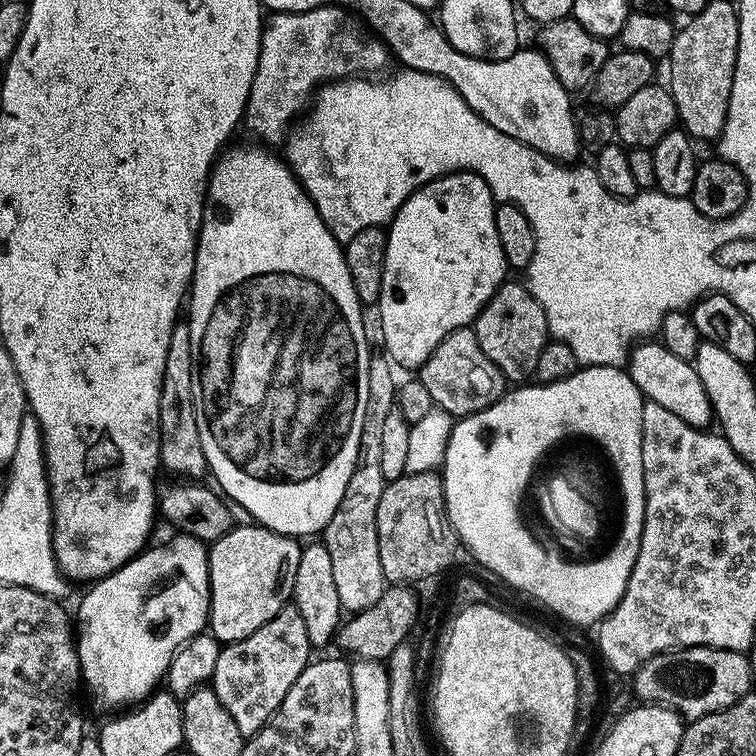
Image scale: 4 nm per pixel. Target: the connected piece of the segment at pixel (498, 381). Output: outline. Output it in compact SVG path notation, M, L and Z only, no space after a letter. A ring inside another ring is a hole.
M475 327L454 330L426 358L426 362L418 369L418 378L422 386L430 393L433 405L446 411L453 418L469 416L499 400L506 391L506 381L498 366L482 354L482 346L478 346Z

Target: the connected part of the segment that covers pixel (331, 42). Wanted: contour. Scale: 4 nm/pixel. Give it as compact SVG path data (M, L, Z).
M333 6L305 12L273 12L262 24L260 57L254 82L250 86L250 98L248 108L244 112L243 127L245 129L248 127L258 139L265 140L260 141L265 145L276 146L272 144L278 143L280 139L281 143L285 139L286 133L293 127L297 117L313 103L321 86L337 80L364 78L369 74L383 73L380 71L387 66L388 60L390 61L390 53L383 40L371 31L359 16L347 8Z

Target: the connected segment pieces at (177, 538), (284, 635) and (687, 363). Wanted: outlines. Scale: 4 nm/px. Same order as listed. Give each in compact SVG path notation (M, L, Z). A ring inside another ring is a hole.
M183 534L173 535L173 540L168 540L165 544L160 544L157 548L153 546L145 547L139 556L122 565L117 572L111 572L109 576L101 576L99 580L91 585L92 588L80 600L80 609L74 612L74 643L76 653L80 659L80 674L83 683L101 700L104 704L124 704L120 706L132 706L137 702L157 691L156 684L165 679L168 667L172 661L172 655L180 649L190 638L194 638L198 633L205 631L208 622L208 548L205 541L186 536Z
M285 606L270 622L258 626L254 634L221 647L210 686L246 738L262 731L264 723L282 706L282 698L310 662L308 652L306 622L302 622L302 614L295 606Z
M640 342L628 353L626 371L628 377L638 386L645 400L658 402L658 406L666 406L670 414L678 414L682 422L695 428L707 429L713 423L714 413L710 406L710 398L706 394L706 386L702 386L702 378L698 378L698 370L692 360L678 358L678 354L670 354L666 346L659 342Z

